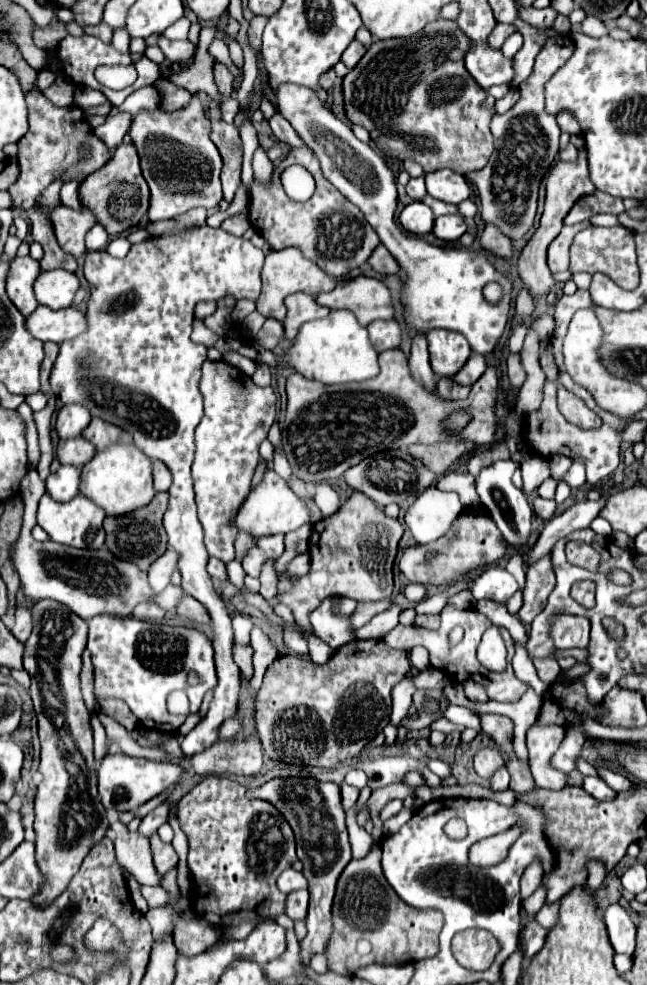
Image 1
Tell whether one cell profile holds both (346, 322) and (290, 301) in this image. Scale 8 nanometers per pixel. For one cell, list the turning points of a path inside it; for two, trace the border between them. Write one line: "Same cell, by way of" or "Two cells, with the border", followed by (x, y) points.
Two cells, with the border (291, 343), (294, 341), (294, 339), (296, 339), (297, 334), (301, 329), (301, 326), (305, 324), (305, 322), (326, 318), (331, 313), (331, 310)

